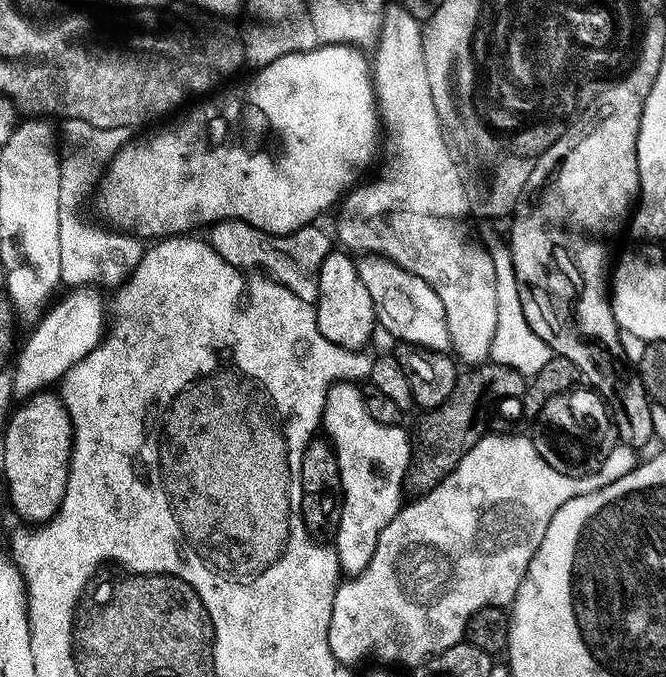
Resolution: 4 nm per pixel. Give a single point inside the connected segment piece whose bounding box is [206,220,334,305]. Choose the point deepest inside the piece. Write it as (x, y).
(295, 260)

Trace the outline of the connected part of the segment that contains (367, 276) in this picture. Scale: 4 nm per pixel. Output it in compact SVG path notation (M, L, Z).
M365 255L359 259L358 267L362 282L366 282L366 290L370 290L376 323L381 329L385 328L394 339L405 340L408 346L415 346L420 350L449 351L446 310L442 306L442 298L438 298L430 282L418 278L418 274L410 274L410 270L384 256Z

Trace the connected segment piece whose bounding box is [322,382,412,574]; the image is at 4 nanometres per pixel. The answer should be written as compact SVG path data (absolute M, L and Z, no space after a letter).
M340 382L328 391L324 403L323 431L336 451L338 470L342 478L344 501L342 502L342 518L338 530L334 534L334 547L340 559L340 570L344 574L358 574L366 570L370 558L374 554L374 546L378 546L378 534L390 526L390 522L400 512L406 500L406 481L408 479L408 464L412 460L412 442L409 433L403 432L403 427L395 424L374 422L366 410L363 391L359 387Z

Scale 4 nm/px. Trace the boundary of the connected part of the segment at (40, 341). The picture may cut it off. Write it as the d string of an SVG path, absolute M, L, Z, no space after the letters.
M85 286L83 288L73 288L65 291L65 296L57 304L55 301L45 311L44 315L41 316L31 331L29 331L32 333L28 336L28 342L25 344L21 354L19 351L19 354L15 357L14 367L11 369L12 383L10 385L10 391L14 395L20 396L16 398L30 397L35 392L41 391L47 386L55 385L57 382L63 380L64 375L75 364L82 362L82 358L86 358L86 354L90 354L100 345L100 341L106 335L106 300L100 297L100 292L101 289L96 286Z

